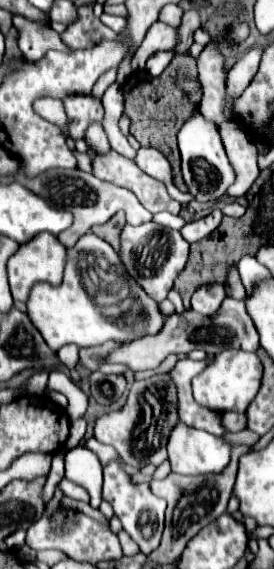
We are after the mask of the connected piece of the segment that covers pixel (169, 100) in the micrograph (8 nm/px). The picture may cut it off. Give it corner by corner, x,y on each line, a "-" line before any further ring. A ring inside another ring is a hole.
174,56
172,64
166,68
168,72
164,72
158,78
152,78
148,72
132,72
124,84
122,84
122,94
124,94
124,112
130,118
130,132
132,136
140,142
140,144
148,144
152,148
160,148
164,152
164,156
170,160
172,164
172,174
174,174
174,182
176,186
186,192
186,184
180,172
180,152
178,144
176,144
176,134
184,122
190,118
192,110
199,105
202,98
202,87
198,92
184,96
182,92
176,92
176,88
172,88
174,78
172,74
180,72
180,70
196,70
194,60
190,60
190,56

